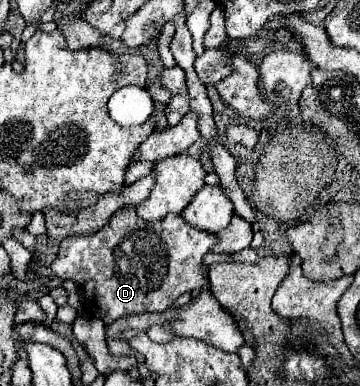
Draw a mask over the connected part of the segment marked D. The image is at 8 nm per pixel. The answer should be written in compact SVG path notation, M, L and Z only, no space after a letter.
M128 206L120 208L102 230L94 234L64 238L60 242L60 250L51 265L51 270L60 280L74 280L76 284L80 284L86 294L84 310L87 312L88 306L91 317L100 318L106 324L110 324L118 318L132 314L164 312L178 300L180 294L206 288L206 280L200 274L200 262L202 256L218 244L216 240L216 234L190 226L182 216L168 214L164 220L148 222L136 214L134 206Z

